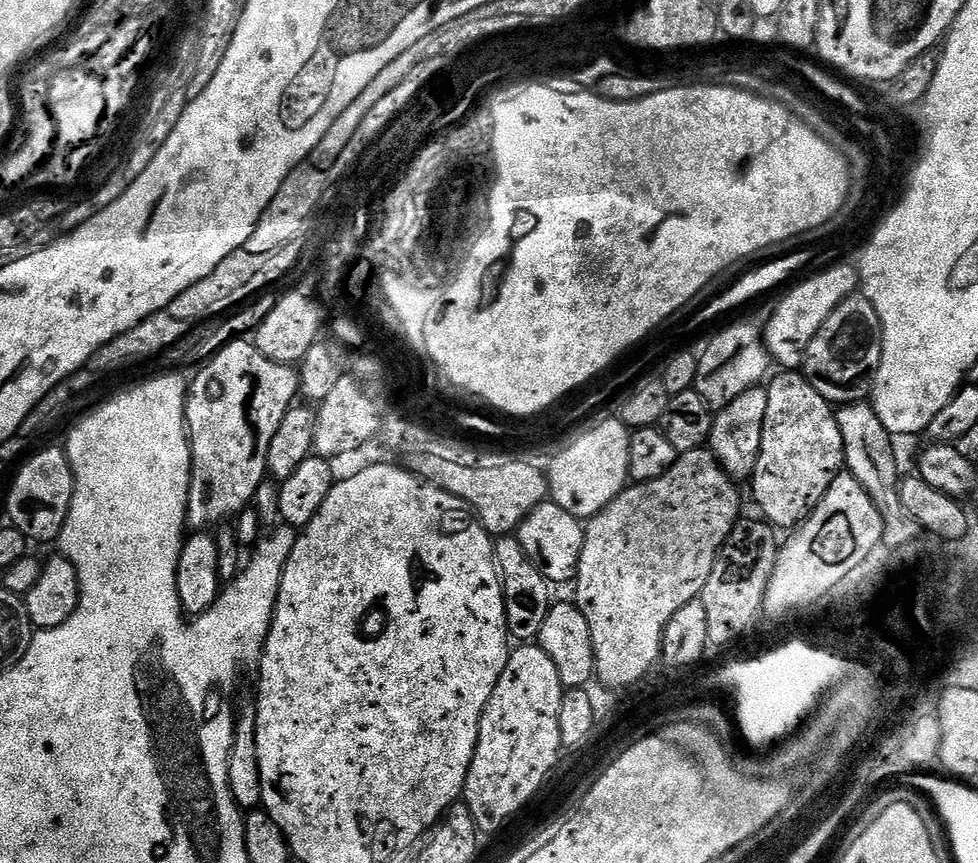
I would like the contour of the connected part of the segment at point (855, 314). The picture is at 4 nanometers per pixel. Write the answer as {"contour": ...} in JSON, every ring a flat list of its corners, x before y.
{"contour":[[863,294,847,296,826,318,822,330,814,334,814,342,804,355,802,375,833,406,859,404,872,394,872,383,882,358,882,330,874,306]]}

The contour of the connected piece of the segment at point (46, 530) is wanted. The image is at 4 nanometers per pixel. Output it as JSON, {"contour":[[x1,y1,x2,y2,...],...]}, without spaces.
{"contour":[[63,447,44,448,37,456,30,456,19,465,20,473,8,492,8,516,12,519,9,521,11,527,17,528,29,541,56,542,59,541,62,526,70,514,70,502,74,498,74,474,68,453]]}

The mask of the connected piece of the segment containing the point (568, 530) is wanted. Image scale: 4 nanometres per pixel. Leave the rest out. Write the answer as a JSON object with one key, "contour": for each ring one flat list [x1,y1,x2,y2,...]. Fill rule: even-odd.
{"contour":[[545,502,538,505,518,529,518,543,528,561,539,570,549,585,571,585,582,558,585,525,574,514,562,510,562,506]]}

